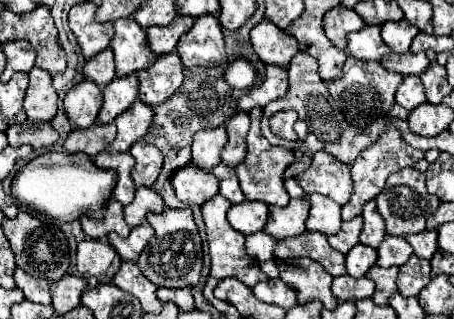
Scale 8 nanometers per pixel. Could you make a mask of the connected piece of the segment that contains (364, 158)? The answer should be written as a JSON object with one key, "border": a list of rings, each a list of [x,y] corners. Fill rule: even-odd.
{"border":[[[389,127],[389,131],[387,131],[385,135],[381,135],[381,139],[379,139],[375,145],[367,147],[367,149],[351,163],[351,175],[353,175],[355,191],[353,191],[351,199],[341,207],[341,217],[343,217],[343,221],[349,221],[349,219],[359,217],[359,215],[363,213],[363,205],[365,205],[367,201],[375,199],[375,197],[383,191],[385,181],[387,181],[387,177],[389,177],[391,173],[395,173],[395,171],[399,171],[399,169],[403,169],[403,167],[413,167],[413,165],[419,163],[423,157],[425,157],[423,151],[417,151],[417,149],[409,147],[409,145],[401,139],[399,131],[393,129],[393,127]]]}

